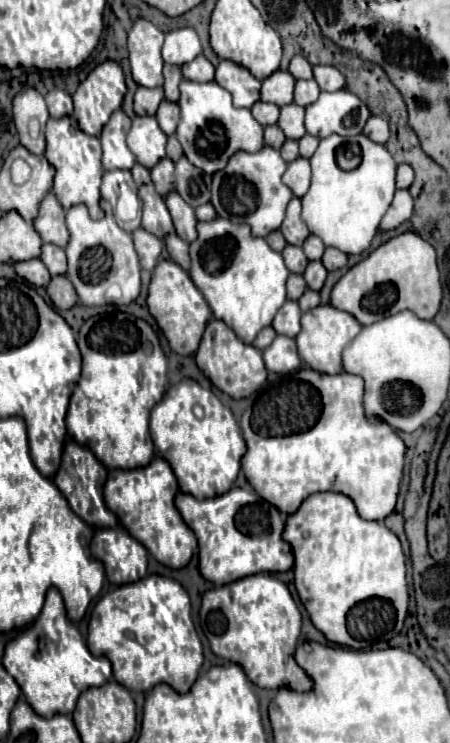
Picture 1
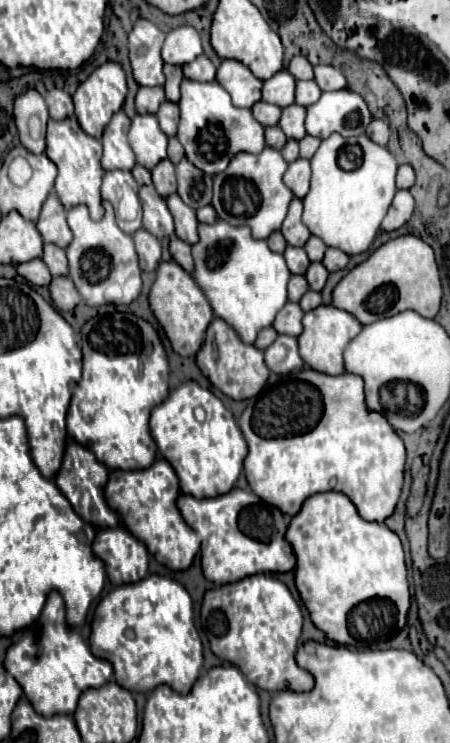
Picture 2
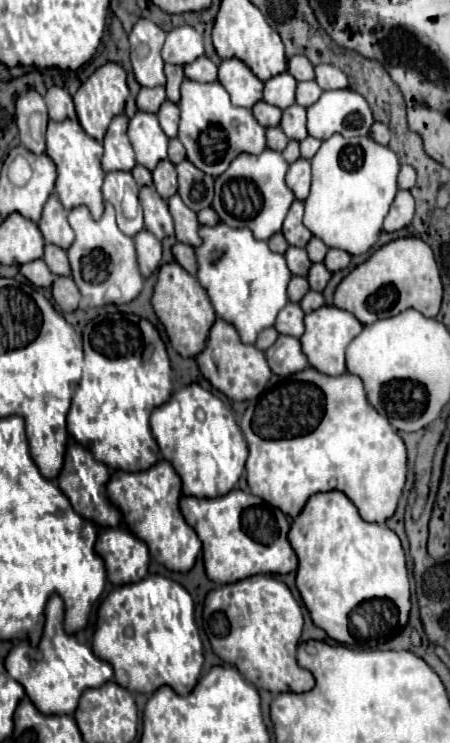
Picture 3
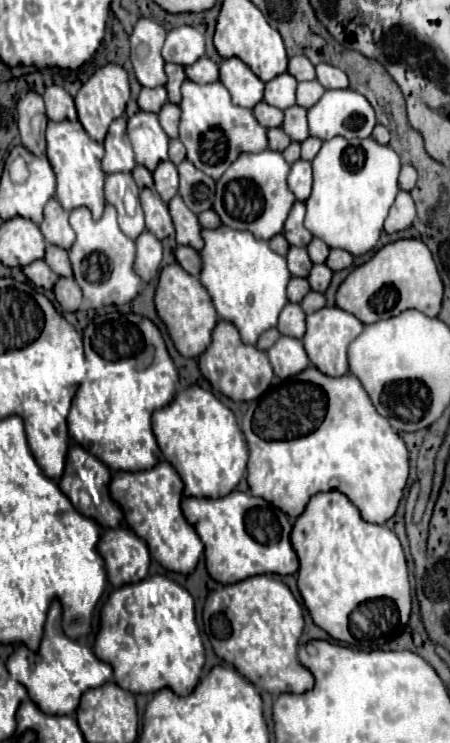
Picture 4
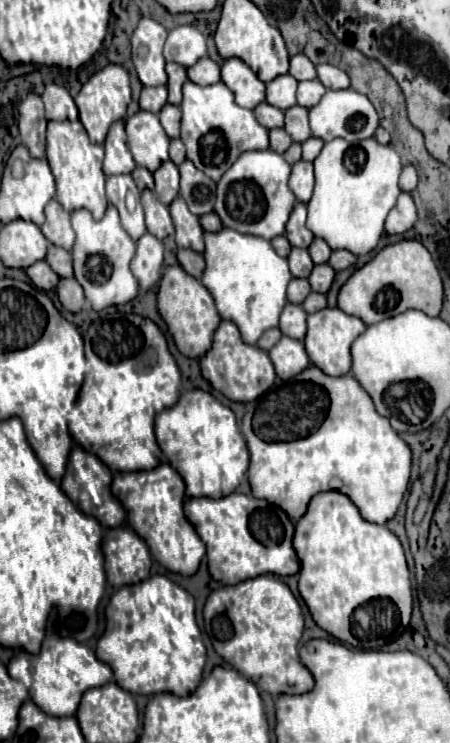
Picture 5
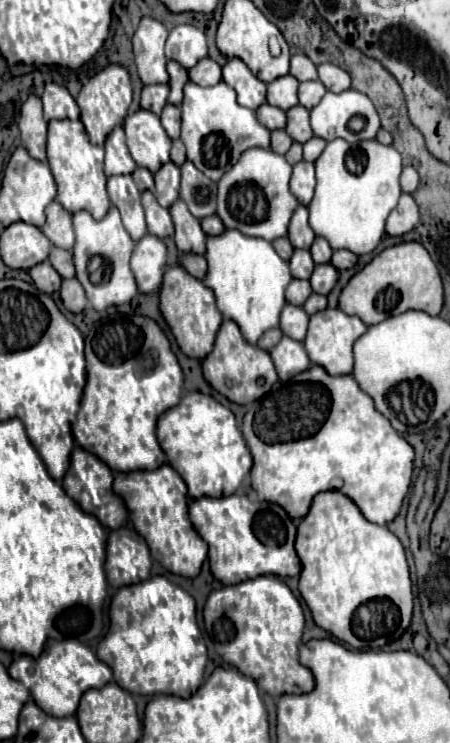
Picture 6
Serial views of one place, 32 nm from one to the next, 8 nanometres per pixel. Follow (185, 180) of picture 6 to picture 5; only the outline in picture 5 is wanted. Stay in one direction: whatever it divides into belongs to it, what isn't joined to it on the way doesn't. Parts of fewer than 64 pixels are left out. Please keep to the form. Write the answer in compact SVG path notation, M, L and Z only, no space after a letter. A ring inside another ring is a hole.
M190 160L178 166L180 168L180 196L186 200L188 208L196 216L214 212L216 202L216 182L200 172Z

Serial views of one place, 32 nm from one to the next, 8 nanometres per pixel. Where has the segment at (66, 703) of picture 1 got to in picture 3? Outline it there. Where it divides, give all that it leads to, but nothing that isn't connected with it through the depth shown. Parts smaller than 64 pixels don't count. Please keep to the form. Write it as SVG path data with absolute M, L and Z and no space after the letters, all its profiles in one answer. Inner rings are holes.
M52 596L46 606L46 622L40 644L32 648L24 640L17 642L4 661L10 677L24 686L28 698L44 714L74 714L84 690L98 688L112 680L112 666L96 658L86 644L78 642L78 638L68 636L62 630L62 618L64 618L62 600L58 596Z

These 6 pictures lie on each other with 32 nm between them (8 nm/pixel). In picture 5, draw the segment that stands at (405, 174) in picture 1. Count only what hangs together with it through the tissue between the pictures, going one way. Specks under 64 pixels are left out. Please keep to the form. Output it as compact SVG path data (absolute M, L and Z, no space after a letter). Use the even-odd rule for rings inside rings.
M404 166L402 174L400 174L400 188L404 192L412 192L418 186L418 174L414 170L414 166Z

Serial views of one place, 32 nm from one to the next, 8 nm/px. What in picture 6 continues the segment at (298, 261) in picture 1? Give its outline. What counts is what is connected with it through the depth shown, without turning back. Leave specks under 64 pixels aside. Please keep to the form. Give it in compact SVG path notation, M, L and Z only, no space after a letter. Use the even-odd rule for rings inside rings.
M294 250L294 256L290 258L290 272L292 272L292 278L308 280L314 272L312 254L308 250Z

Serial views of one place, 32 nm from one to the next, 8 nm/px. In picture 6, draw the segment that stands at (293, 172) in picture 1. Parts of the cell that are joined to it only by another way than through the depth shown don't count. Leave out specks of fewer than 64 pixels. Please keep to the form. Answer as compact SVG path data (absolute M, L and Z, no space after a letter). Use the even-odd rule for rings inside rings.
M300 162L294 166L292 180L290 180L290 190L298 198L300 204L308 206L316 188L316 176L314 176L314 164L312 162Z

